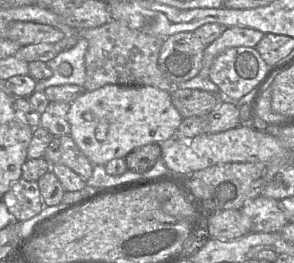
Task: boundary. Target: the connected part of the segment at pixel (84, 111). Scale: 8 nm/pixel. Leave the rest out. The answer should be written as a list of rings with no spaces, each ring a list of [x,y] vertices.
[[[109,84],[94,91],[85,91],[82,95],[76,98],[71,104],[67,113],[67,121],[71,127],[70,136],[77,144],[83,154],[90,160],[93,165],[105,166],[110,160],[115,158],[125,158],[128,153],[137,147],[144,146],[151,143],[166,144],[175,137],[176,130],[182,121],[182,116],[174,107],[171,101],[171,94],[167,91],[161,90],[153,86],[123,86]]]

